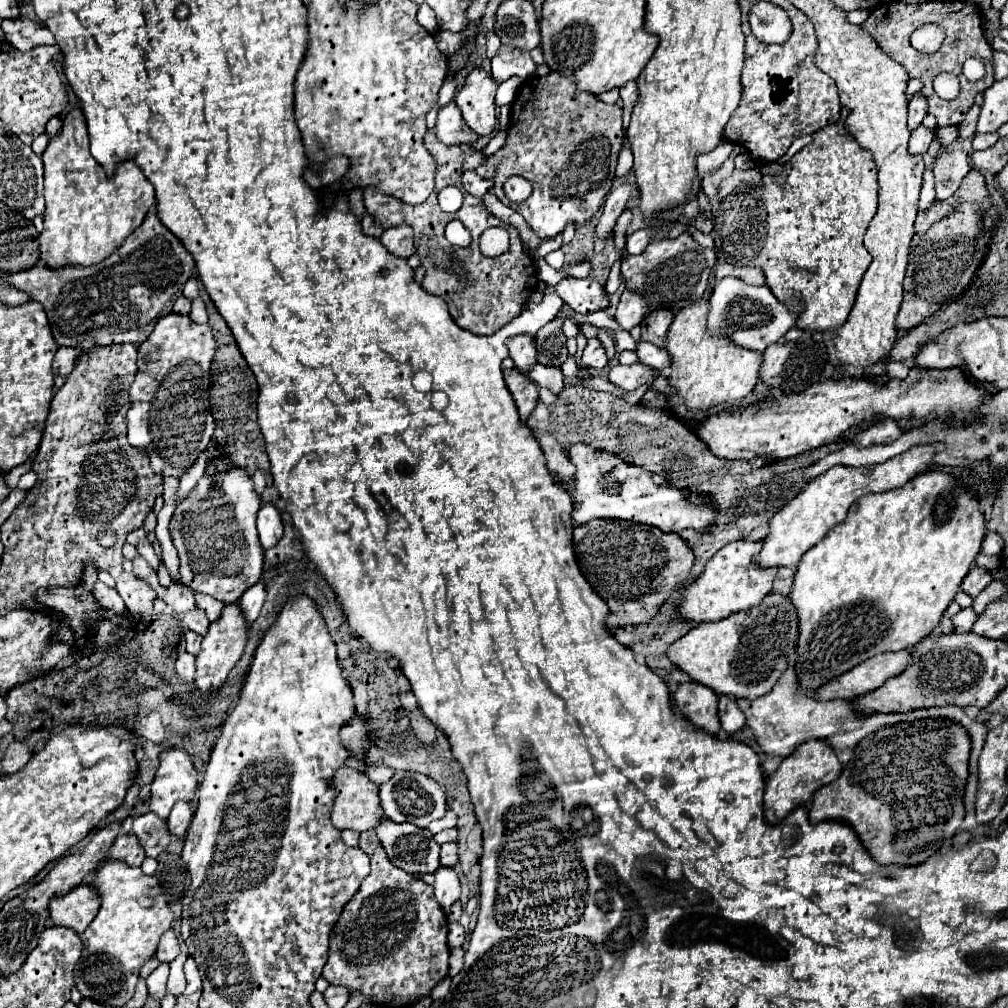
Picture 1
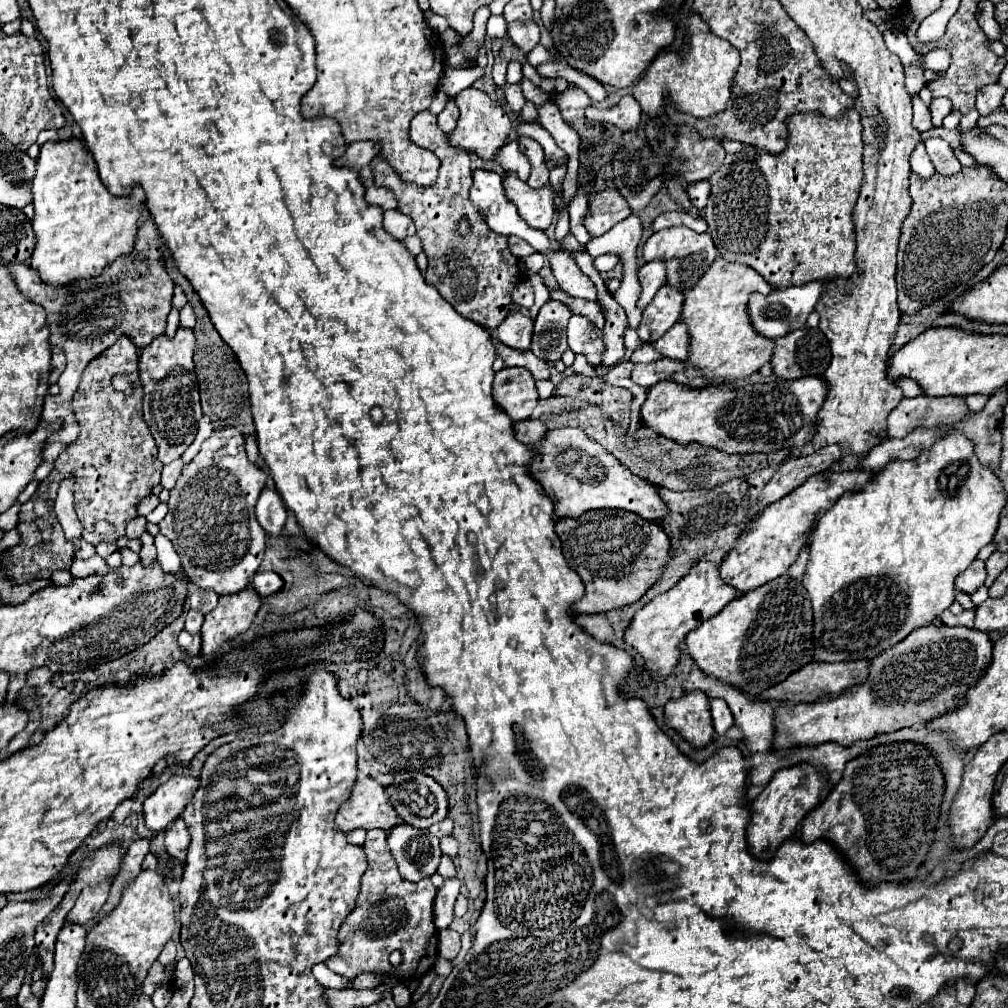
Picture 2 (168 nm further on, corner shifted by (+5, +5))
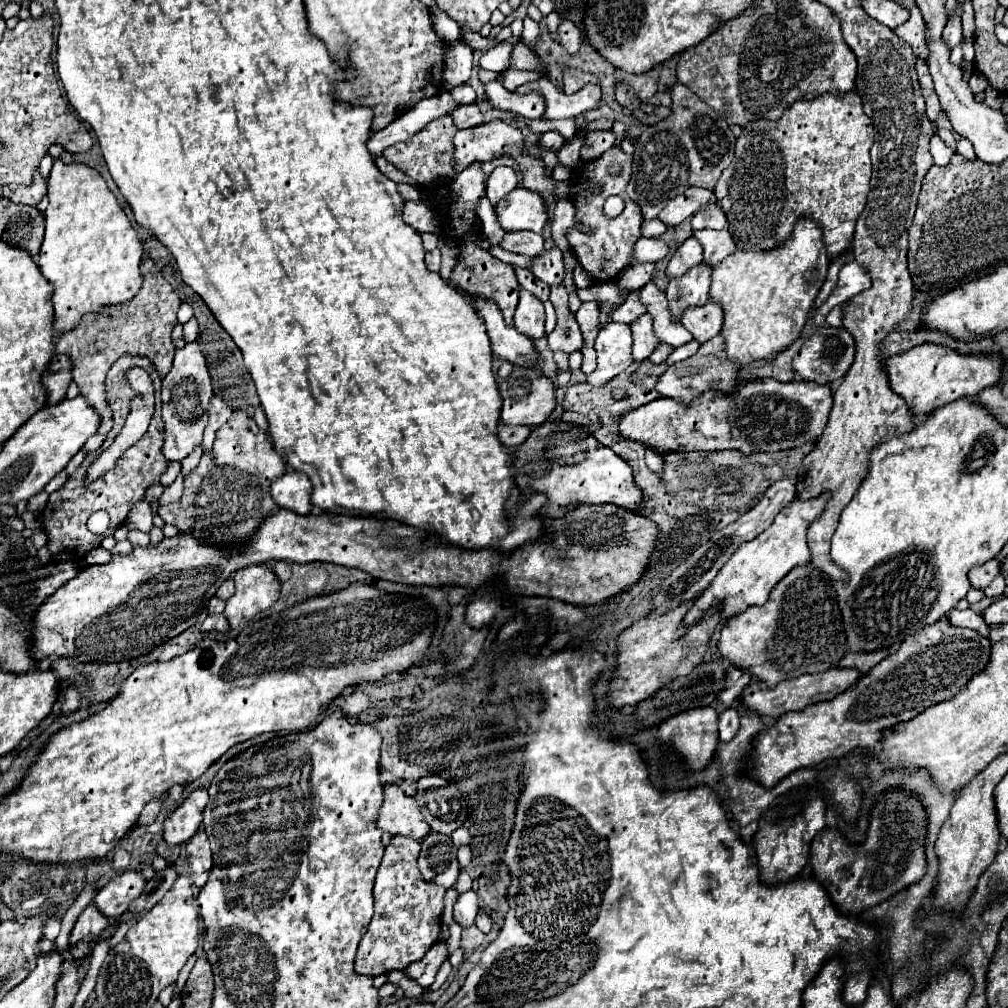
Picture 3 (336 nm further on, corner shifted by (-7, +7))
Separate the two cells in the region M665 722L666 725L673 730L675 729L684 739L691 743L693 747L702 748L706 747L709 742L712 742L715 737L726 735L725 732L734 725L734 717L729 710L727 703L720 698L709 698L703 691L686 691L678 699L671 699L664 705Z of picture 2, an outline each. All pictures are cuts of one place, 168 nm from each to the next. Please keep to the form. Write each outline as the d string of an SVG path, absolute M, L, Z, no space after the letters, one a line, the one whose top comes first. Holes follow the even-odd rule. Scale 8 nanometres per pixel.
M686 691L678 699L671 699L664 705L666 725L675 729L693 747L706 747L715 739L715 728L711 718L710 698L703 691Z
M710 698L711 718L715 728L715 737L726 735L725 732L734 725L734 717L727 703L720 698Z

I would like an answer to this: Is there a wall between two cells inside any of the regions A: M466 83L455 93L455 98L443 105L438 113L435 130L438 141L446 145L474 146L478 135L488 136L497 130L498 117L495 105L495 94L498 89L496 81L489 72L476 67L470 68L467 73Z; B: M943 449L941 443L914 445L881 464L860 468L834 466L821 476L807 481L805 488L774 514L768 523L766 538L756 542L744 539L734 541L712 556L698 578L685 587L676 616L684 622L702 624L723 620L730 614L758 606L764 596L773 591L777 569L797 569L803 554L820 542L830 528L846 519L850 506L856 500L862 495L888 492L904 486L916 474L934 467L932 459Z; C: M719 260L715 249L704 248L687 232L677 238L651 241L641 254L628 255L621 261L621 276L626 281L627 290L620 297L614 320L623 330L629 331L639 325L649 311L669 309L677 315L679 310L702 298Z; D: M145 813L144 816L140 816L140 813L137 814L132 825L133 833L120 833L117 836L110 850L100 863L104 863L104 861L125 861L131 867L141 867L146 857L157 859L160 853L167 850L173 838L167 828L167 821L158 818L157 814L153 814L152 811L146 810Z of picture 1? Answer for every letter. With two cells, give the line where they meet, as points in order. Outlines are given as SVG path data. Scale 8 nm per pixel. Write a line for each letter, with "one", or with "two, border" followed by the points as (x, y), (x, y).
A: two, border (453, 100), (461, 114), (461, 118), (477, 135)
B: two, border (761, 541), (761, 547), (752, 558), (753, 561), (764, 568), (773, 567), (776, 569)
C: two, border (627, 289), (638, 290), (650, 310)
D: two, border (133, 832), (133, 835), (147, 856)

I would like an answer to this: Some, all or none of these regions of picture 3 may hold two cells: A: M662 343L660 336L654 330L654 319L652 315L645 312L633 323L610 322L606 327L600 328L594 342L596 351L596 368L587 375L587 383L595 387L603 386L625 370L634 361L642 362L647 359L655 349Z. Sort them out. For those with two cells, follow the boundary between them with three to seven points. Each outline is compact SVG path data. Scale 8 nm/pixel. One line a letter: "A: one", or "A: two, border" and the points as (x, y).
A: two, border (630, 324), (632, 337), (631, 354), (634, 360)

